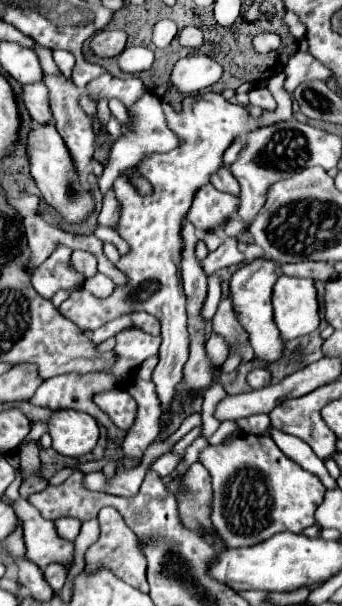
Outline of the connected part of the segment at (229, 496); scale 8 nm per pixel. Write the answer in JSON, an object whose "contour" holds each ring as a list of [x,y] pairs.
{"contour":[[[241,434],[235,438],[225,438],[219,446],[207,446],[199,454],[199,462],[207,468],[213,486],[213,504],[211,504],[211,522],[217,534],[225,540],[229,548],[255,546],[277,532],[301,534],[301,530],[315,524],[315,510],[323,502],[325,486],[317,476],[297,468],[269,436]]]}

